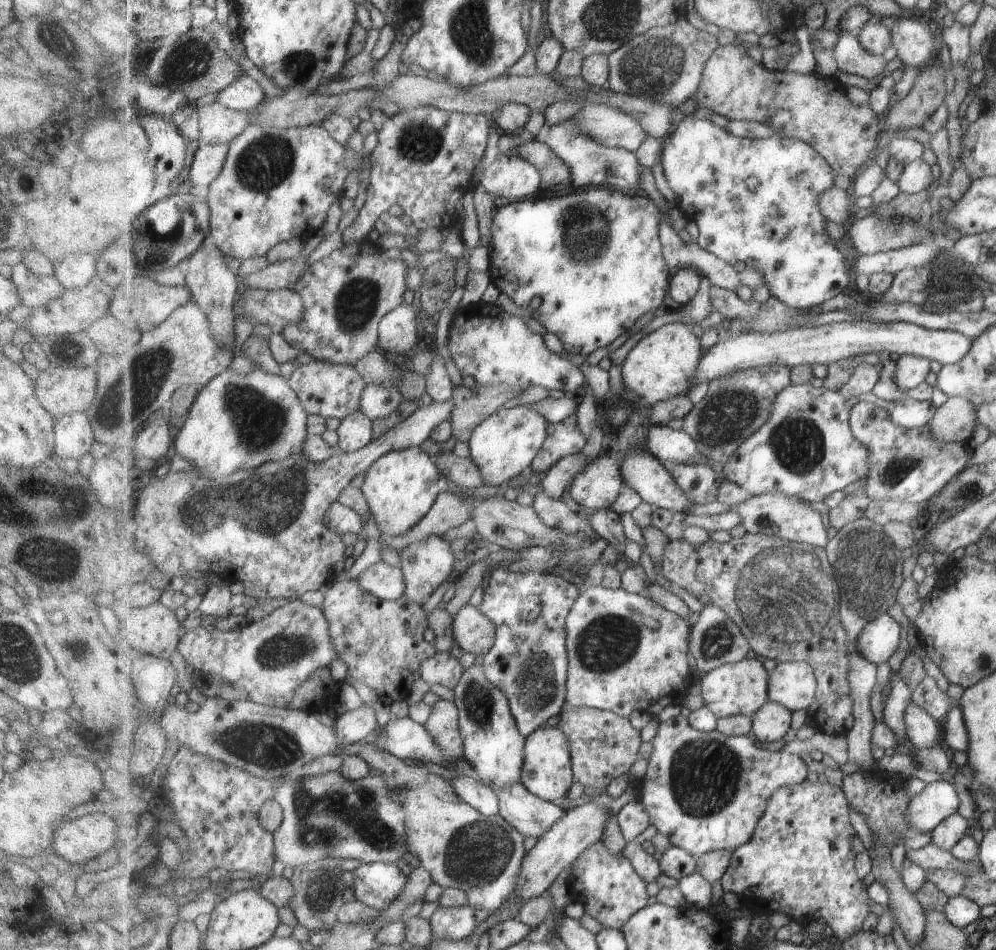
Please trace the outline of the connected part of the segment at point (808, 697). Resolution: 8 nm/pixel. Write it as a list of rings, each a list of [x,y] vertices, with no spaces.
[[[781,661],[769,672],[768,701],[808,713],[815,702],[818,680],[806,661]]]

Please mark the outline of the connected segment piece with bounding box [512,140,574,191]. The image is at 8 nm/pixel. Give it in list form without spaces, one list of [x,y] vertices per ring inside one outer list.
[[[533,140],[512,149],[541,172],[542,190],[560,188],[565,182],[574,182],[571,168],[543,142]]]

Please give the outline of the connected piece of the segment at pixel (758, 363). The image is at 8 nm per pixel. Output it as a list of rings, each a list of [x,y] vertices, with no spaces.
[[[869,321],[835,322],[819,327],[801,327],[787,332],[745,333],[738,337],[723,336],[699,360],[694,384],[704,381],[710,385],[713,380],[735,374],[739,370],[761,367],[764,365],[789,366],[789,369],[801,364],[816,366],[831,364],[837,360],[847,360],[860,355],[883,352],[889,354],[925,356],[931,361],[937,361],[942,366],[961,362],[971,352],[975,338],[958,331],[931,330],[912,323],[898,321],[881,323]]]

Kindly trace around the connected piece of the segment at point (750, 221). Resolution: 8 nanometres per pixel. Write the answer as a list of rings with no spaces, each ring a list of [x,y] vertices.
[[[690,114],[665,140],[661,165],[668,186],[681,202],[695,208],[693,221],[700,230],[697,244],[724,262],[745,262],[765,274],[770,292],[792,308],[819,307],[840,296],[853,282],[853,266],[837,248],[827,232],[827,218],[819,206],[819,196],[835,186],[830,163],[810,143],[775,133],[767,139],[737,137],[715,125],[711,118],[699,119]]]

